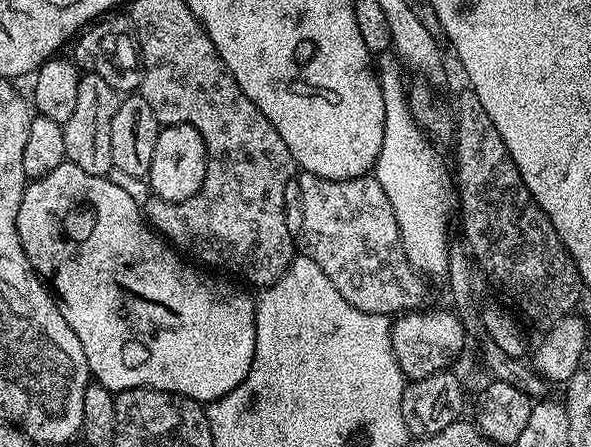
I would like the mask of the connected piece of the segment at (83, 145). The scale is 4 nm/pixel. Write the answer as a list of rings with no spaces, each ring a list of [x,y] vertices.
[[[83,73],[77,87],[77,107],[73,110],[73,119],[63,126],[65,135],[65,155],[81,171],[89,175],[107,177],[113,168],[113,151],[111,150],[111,132],[113,131],[113,115],[117,115],[121,97],[101,75]]]

